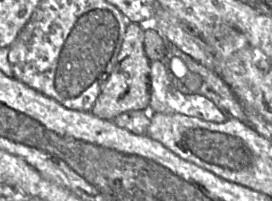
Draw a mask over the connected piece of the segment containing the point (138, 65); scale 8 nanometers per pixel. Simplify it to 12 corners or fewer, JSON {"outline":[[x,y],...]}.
{"outline":[[129,23],[90,112],[113,120],[148,110],[144,28]]}

